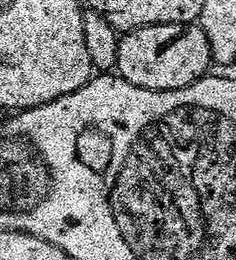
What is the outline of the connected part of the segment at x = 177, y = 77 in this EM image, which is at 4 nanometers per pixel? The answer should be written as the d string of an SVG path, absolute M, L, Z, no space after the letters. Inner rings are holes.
M158 25L129 31L121 38L116 71L121 79L151 91L177 91L194 85L213 69L210 41L199 25Z

